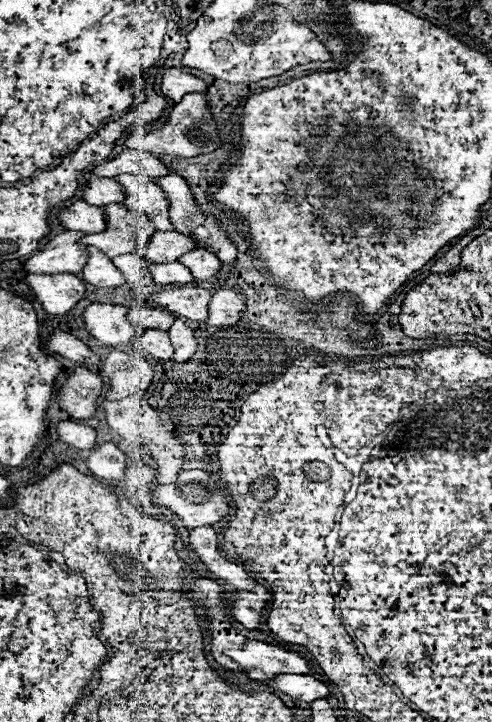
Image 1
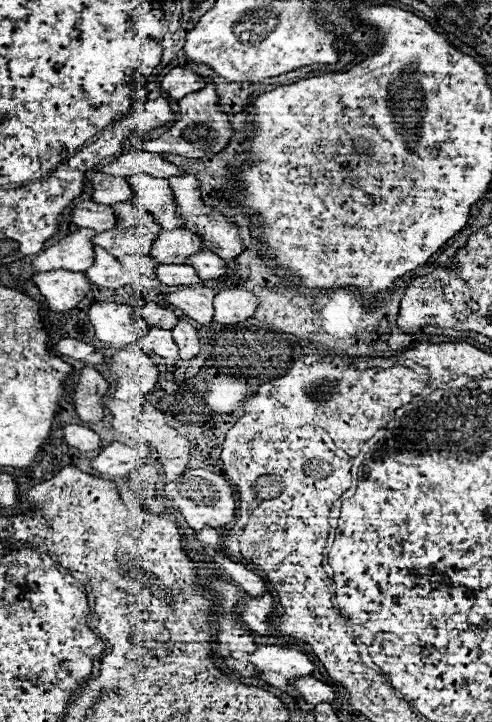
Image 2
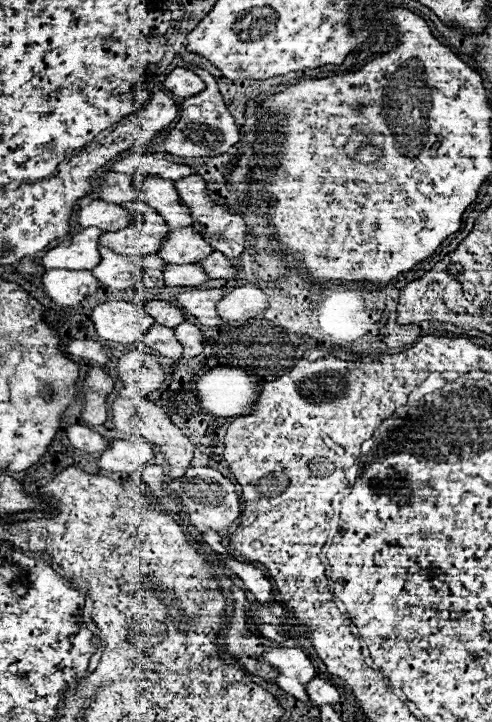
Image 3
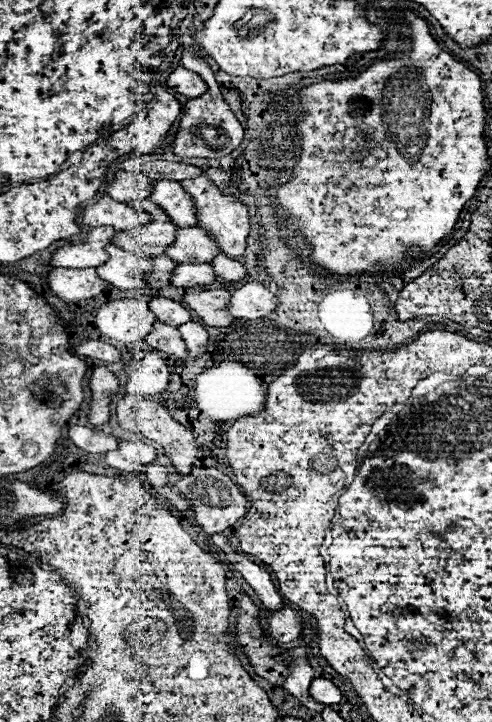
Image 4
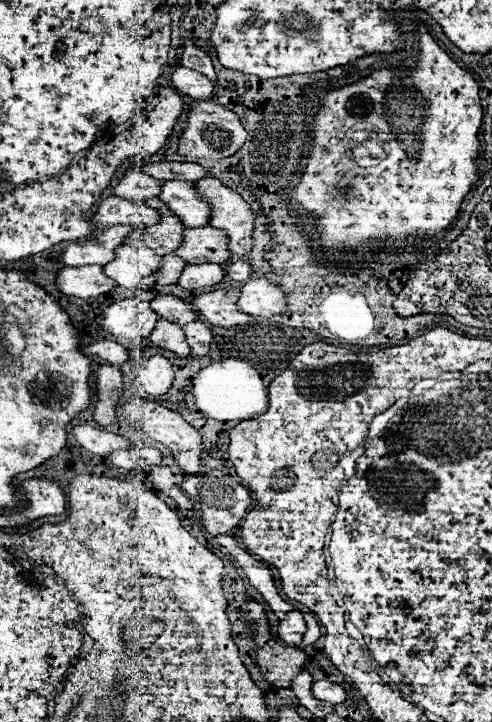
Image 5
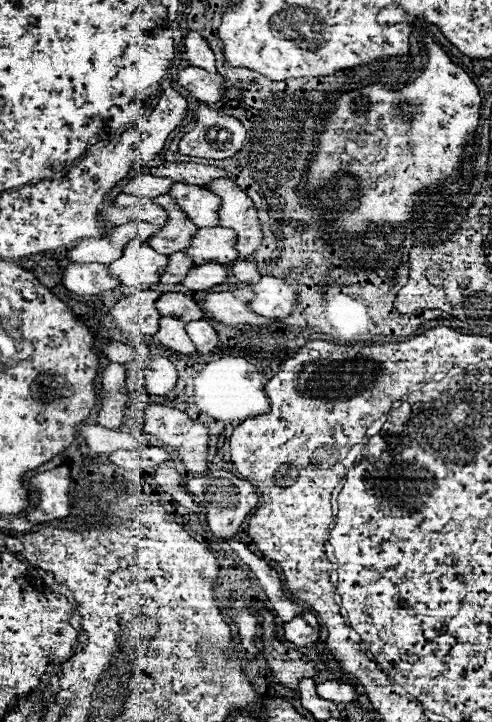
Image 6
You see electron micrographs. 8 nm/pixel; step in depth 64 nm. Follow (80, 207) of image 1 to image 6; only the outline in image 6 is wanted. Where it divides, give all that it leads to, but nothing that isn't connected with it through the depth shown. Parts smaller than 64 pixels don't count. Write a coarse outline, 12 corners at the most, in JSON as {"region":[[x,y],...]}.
{"region":[[116,196],[104,220],[164,224],[168,214],[146,196]]}

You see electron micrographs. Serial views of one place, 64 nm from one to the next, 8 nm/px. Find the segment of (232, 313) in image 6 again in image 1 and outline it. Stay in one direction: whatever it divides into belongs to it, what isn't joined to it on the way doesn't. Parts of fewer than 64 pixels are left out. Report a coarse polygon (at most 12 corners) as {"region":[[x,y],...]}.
{"region":[[178,288],[152,294],[176,316],[208,320],[210,290]]}

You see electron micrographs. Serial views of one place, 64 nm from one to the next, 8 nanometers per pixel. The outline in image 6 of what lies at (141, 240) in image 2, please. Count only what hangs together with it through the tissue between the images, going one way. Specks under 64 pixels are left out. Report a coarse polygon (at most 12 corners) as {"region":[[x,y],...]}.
{"region":[[172,196],[154,200],[168,222],[148,242],[166,256],[186,250],[198,226],[180,212]]}

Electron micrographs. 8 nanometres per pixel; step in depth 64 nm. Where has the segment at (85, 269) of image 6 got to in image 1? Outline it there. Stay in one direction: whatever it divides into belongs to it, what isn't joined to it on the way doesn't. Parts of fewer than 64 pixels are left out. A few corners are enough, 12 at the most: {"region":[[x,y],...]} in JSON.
{"region":[[76,274],[26,280],[52,316],[70,312],[86,292]]}

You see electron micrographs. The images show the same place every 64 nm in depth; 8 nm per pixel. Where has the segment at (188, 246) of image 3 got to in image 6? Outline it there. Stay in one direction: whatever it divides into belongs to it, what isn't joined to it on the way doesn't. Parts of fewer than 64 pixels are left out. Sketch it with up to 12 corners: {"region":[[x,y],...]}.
{"region":[[200,228],[188,250],[194,264],[232,264],[236,232]]}

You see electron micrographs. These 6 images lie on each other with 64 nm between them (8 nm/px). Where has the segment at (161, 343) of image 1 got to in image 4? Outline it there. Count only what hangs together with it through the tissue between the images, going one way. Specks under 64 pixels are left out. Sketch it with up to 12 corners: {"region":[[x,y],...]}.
{"region":[[158,320],[146,342],[174,358],[186,358],[180,330]]}

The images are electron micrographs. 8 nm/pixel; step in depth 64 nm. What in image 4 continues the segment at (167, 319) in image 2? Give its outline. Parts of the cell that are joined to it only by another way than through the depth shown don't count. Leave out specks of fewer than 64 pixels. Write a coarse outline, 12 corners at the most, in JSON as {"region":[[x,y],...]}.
{"region":[[152,298],[158,320],[180,326],[192,320],[188,308],[172,298]]}

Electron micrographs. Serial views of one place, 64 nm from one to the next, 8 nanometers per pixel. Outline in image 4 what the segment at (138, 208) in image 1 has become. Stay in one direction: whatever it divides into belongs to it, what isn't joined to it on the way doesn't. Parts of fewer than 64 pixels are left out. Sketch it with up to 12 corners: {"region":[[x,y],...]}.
{"region":[[156,180],[150,200],[176,226],[198,226],[194,200],[180,182]]}

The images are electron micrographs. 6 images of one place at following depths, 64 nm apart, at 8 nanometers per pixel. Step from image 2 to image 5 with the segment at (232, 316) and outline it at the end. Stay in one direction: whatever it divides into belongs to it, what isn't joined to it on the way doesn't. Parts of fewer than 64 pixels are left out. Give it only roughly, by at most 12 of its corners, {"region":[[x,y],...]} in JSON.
{"region":[[266,278],[242,286],[242,312],[284,314],[286,292]]}

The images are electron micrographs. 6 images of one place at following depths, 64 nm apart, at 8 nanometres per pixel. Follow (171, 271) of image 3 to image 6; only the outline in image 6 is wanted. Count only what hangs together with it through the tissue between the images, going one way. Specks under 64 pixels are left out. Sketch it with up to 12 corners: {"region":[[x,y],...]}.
{"region":[[224,264],[194,266],[184,278],[190,292],[226,284]]}

